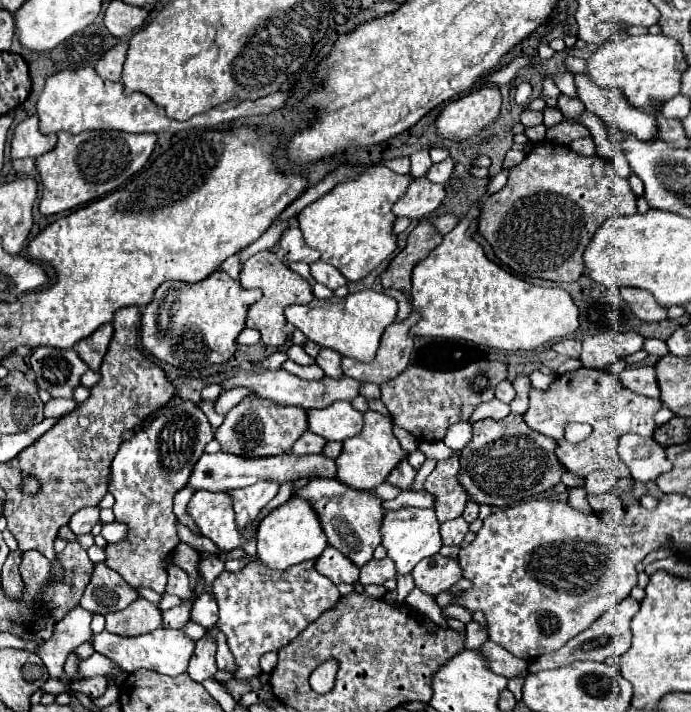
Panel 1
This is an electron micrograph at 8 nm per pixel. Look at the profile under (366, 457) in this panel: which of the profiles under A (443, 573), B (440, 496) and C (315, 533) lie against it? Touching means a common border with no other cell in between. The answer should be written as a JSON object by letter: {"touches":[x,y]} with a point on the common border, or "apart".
{"A":"apart","B":"apart","C":"apart"}

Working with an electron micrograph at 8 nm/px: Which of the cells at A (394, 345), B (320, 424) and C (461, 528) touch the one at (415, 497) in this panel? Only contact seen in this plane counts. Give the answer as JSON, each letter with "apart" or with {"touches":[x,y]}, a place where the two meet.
{"A":"apart","B":"apart","C":"apart"}

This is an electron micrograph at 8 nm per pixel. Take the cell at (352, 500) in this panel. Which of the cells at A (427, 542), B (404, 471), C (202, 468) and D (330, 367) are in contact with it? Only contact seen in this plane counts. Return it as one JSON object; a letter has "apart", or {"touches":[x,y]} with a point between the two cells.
{"A":{"touches":[380,527]},"B":"apart","C":{"touches":[321,477]},"D":"apart"}

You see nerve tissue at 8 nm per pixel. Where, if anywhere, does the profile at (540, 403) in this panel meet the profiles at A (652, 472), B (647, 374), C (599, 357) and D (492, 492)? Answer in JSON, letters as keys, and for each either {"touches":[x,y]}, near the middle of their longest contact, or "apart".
{"A":{"touches":[619,442]},"B":{"touches":[635,392]},"C":{"touches":[593,368]},"D":{"touches":[546,436]}}

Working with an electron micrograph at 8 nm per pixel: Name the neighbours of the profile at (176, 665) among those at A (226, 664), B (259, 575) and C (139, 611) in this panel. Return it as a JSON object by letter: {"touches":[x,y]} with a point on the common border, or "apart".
{"A":"apart","B":"apart","C":{"touches":[133,636]}}

